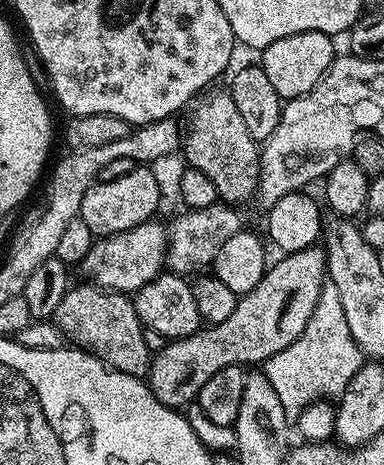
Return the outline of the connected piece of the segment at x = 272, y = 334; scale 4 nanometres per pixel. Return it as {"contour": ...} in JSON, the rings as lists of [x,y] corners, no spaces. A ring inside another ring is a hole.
{"contour":[[[317,245],[290,251],[275,263],[276,260],[265,270],[262,281],[250,293],[237,298],[234,313],[226,321],[201,326],[193,335],[171,340],[153,354],[146,382],[162,405],[184,409],[191,399],[193,402],[199,396],[202,385],[218,369],[244,367],[248,363],[263,365],[302,337],[306,321],[310,321],[314,305],[318,305],[318,297],[326,286],[324,248]]]}

